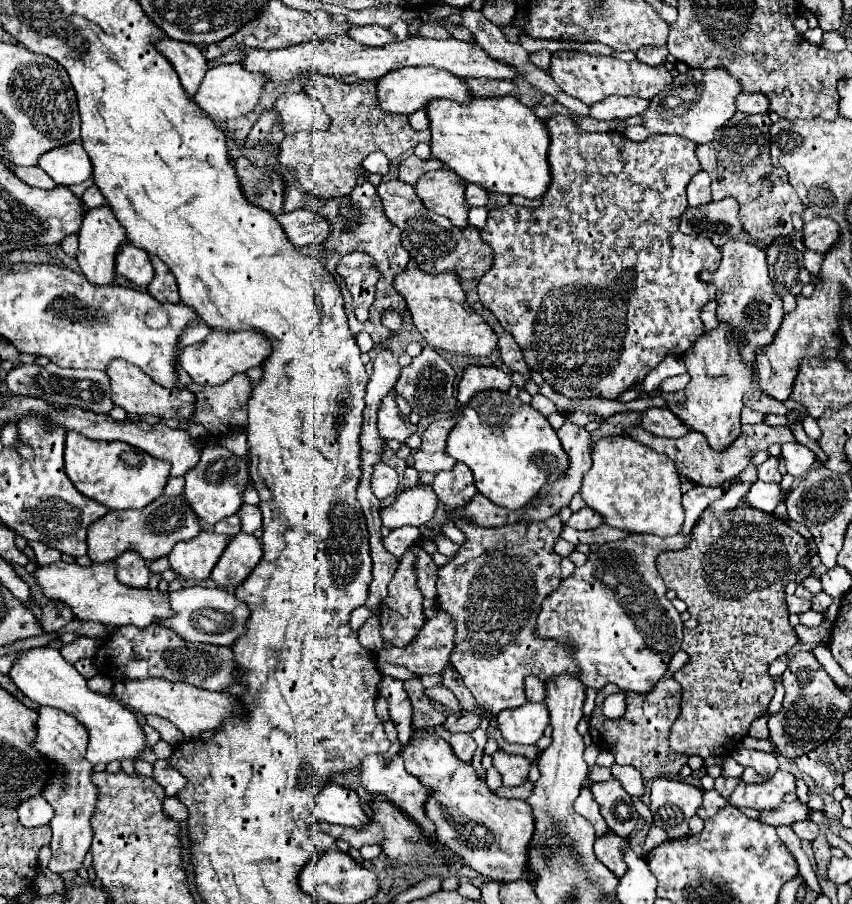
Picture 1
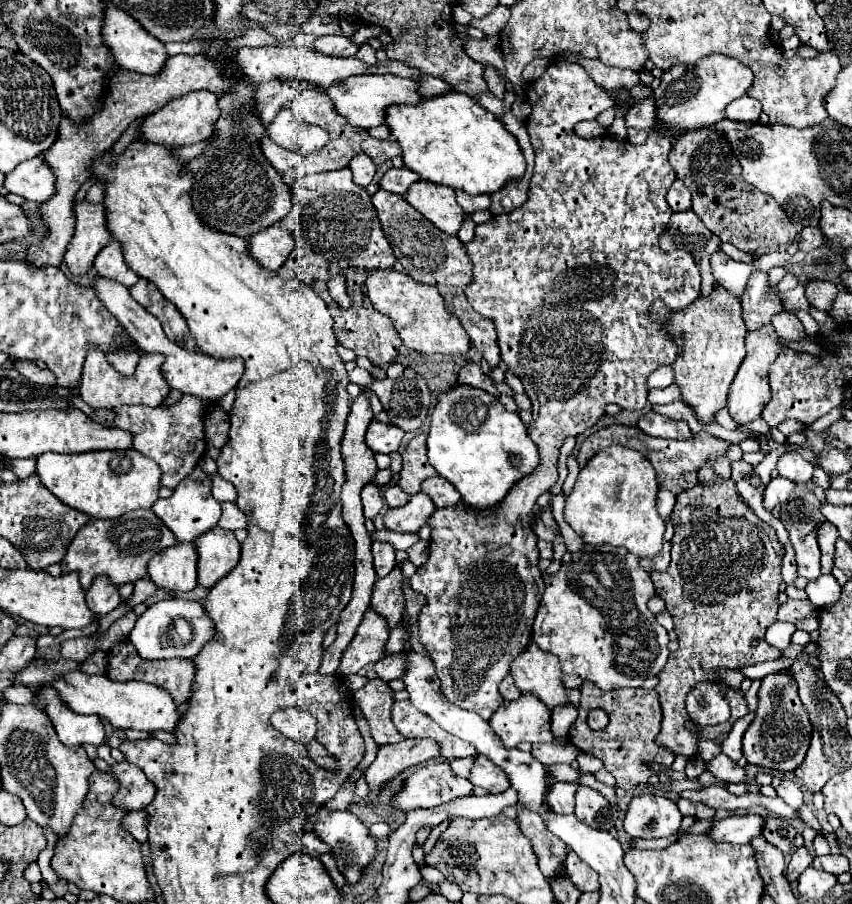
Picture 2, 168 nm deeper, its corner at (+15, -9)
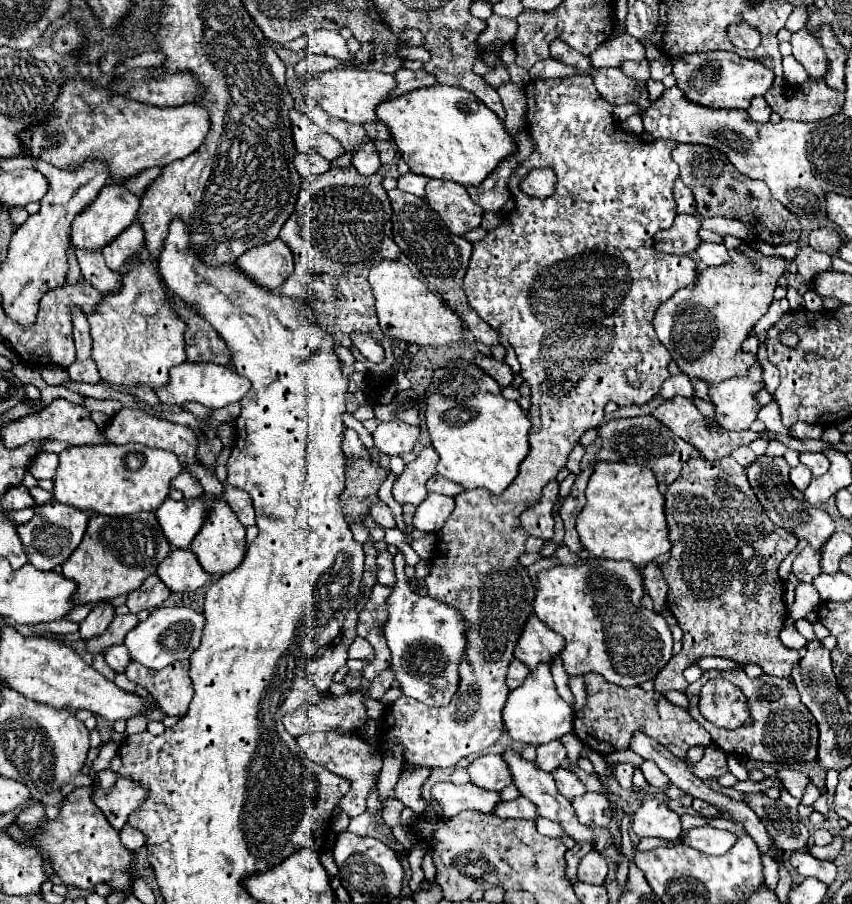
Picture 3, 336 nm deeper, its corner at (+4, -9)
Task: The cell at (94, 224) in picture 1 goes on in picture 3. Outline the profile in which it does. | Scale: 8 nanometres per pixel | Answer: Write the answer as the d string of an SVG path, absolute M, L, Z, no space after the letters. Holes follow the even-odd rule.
M118 183L104 185L98 197L90 205L86 205L80 215L76 215L76 221L72 223L72 245L76 249L100 251L104 245L114 241L124 229L128 229L134 223L138 207L140 207L140 197L130 193L124 185Z

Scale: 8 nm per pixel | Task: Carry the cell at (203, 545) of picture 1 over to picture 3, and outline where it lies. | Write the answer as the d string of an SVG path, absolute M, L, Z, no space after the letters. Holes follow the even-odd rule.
M172 549L170 555L158 565L156 573L162 583L176 593L196 591L210 581L210 575L202 569L190 549Z

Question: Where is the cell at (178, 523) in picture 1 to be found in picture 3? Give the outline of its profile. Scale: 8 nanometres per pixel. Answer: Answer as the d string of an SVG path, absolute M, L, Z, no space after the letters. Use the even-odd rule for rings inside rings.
M132 513L124 517L92 515L80 549L62 565L62 575L76 583L72 603L86 605L128 595L138 589L146 577L154 575L158 563L168 557L170 549L154 513Z

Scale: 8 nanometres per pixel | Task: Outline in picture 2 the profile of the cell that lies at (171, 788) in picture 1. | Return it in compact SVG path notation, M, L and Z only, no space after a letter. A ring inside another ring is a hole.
M117 763L113 765L113 775L119 779L121 787L113 799L113 805L135 811L135 809L145 809L145 805L149 805L149 801L153 801L157 789L155 785L145 777L145 773L141 773L141 769L137 769L131 763Z

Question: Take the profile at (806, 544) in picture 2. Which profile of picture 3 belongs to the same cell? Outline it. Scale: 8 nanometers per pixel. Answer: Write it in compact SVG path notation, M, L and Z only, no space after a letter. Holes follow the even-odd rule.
M812 547L802 549L792 563L792 573L802 583L812 583L812 579L820 573L820 553L814 551Z

